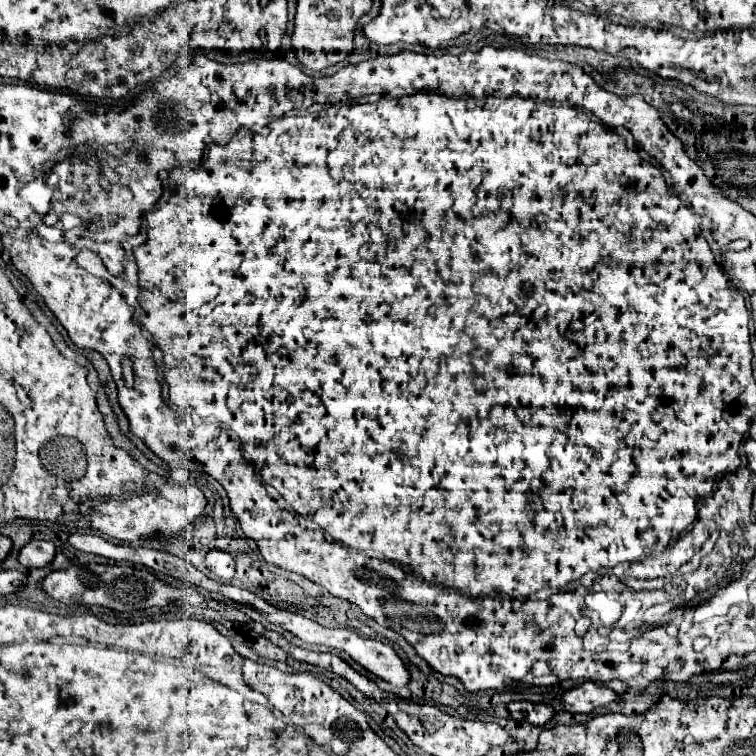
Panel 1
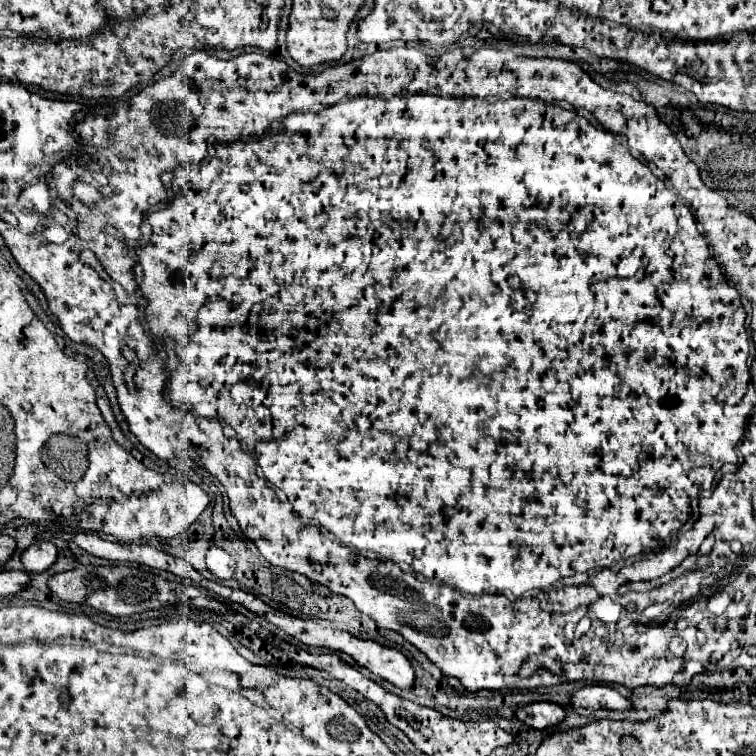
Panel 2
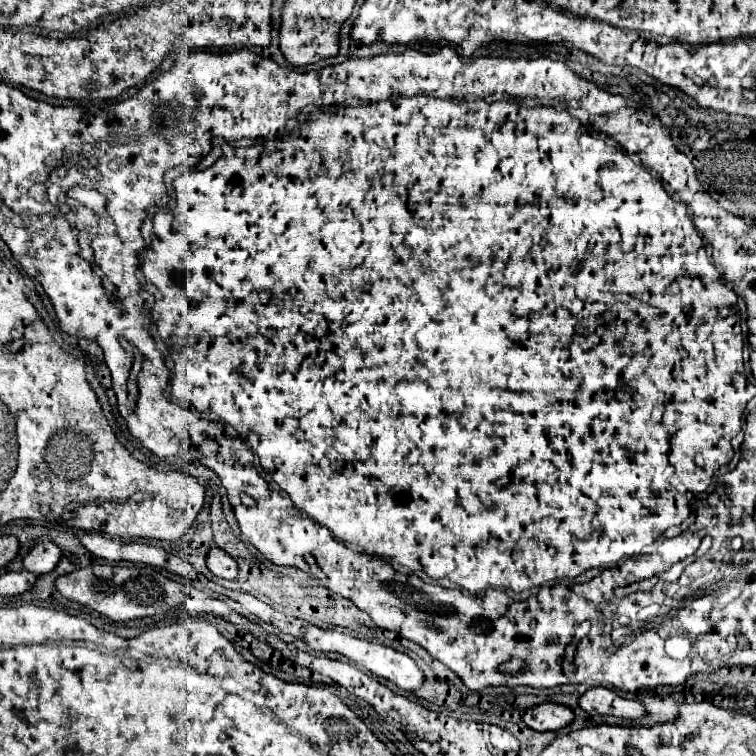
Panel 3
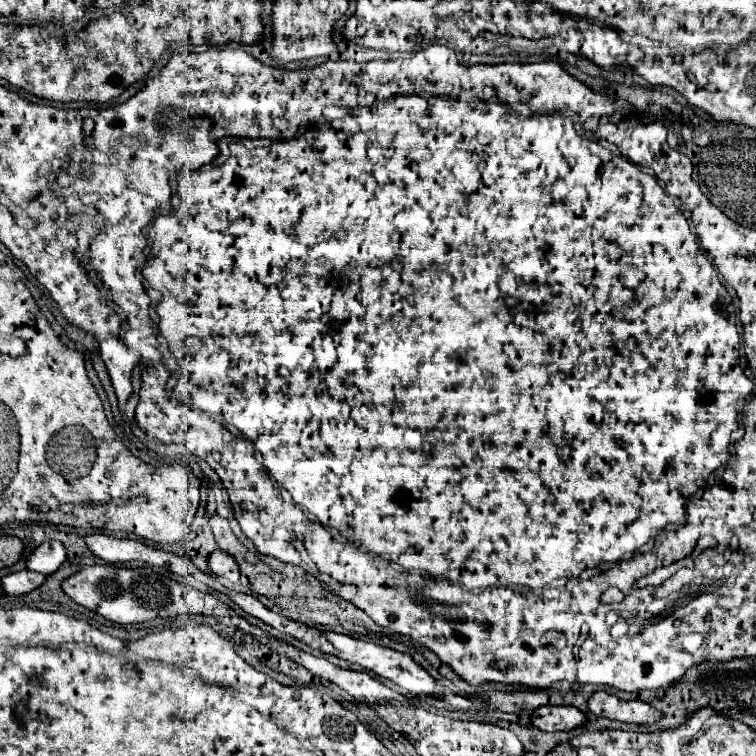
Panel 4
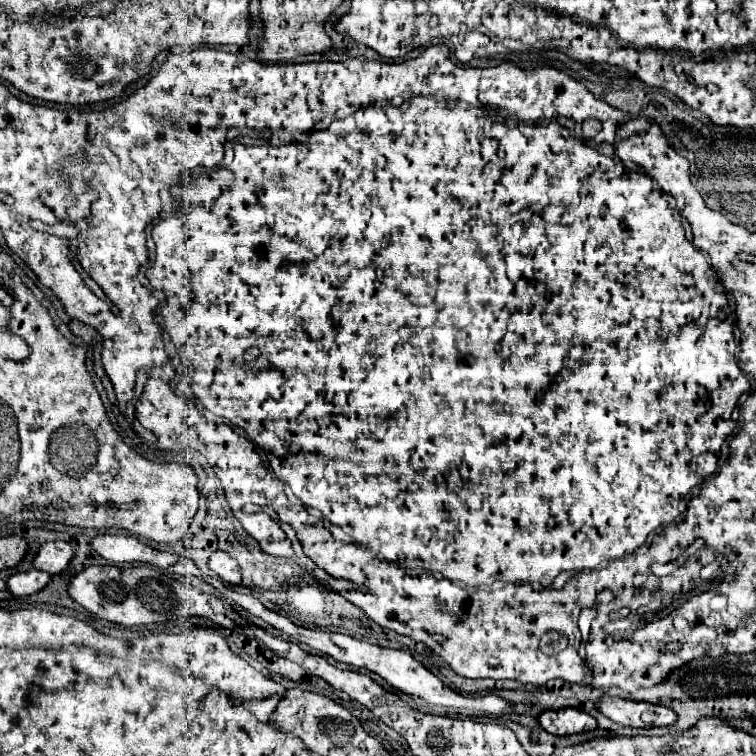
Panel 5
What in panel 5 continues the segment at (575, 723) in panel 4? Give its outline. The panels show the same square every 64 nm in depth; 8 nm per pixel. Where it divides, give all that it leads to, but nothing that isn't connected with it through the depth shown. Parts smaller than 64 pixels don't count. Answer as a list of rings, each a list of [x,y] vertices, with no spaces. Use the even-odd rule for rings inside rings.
[[[572,706],[560,710],[542,710],[536,720],[546,732],[556,736],[568,736],[596,728],[596,720],[590,714]]]

